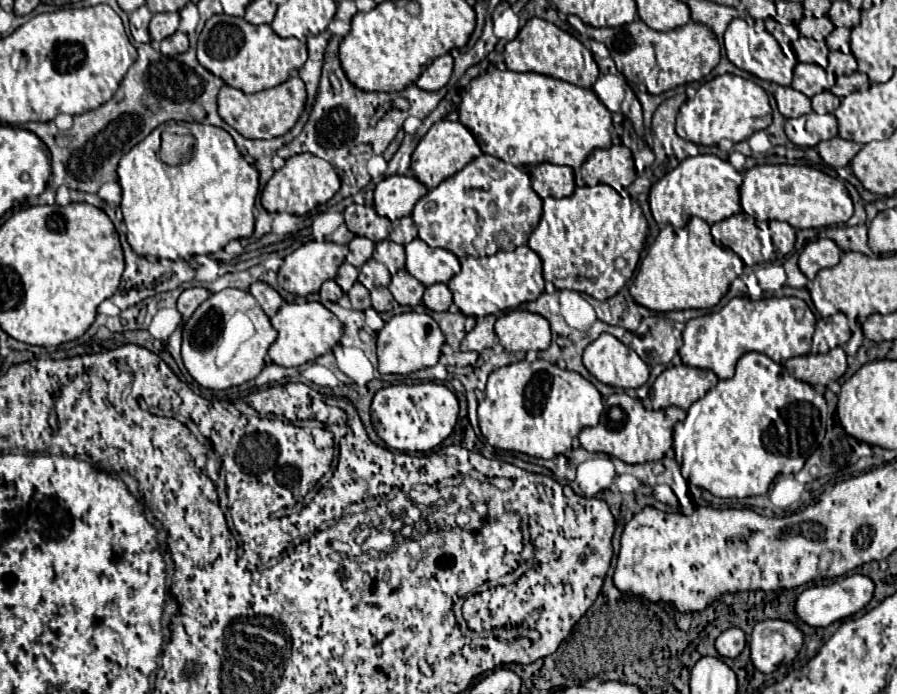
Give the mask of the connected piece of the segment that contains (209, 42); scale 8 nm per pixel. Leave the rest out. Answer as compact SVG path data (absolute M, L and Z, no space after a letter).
M215 14L199 34L197 60L227 86L251 94L283 84L293 70L299 70L307 62L307 46L297 38L277 36L269 24L253 26L243 18Z

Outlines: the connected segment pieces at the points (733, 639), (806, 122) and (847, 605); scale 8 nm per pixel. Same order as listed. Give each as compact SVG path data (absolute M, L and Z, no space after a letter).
M729 628L715 640L715 648L723 658L737 658L745 648L745 632L741 628Z
M809 112L809 114L803 114L801 118L787 120L785 132L795 146L813 148L821 140L831 140L837 136L837 120L833 114L821 116L817 112Z
M851 574L851 576L839 578L831 584L819 584L819 586L805 588L795 602L795 612L805 624L809 624L813 628L825 628L837 620L857 614L861 608L867 606L871 596L873 596L873 582L863 574Z

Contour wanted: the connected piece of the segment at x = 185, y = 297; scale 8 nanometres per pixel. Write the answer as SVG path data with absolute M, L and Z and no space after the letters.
M195 286L189 290L183 290L183 294L177 300L177 310L181 312L183 320L189 320L191 314L197 310L199 304L203 304L209 298L209 292L203 286Z

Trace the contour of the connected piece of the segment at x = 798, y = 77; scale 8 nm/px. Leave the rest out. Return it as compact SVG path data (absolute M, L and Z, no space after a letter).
M797 64L795 66L795 74L793 74L793 84L795 90L803 92L805 96L815 96L823 90L829 90L829 82L827 82L827 74L821 66L817 64Z

